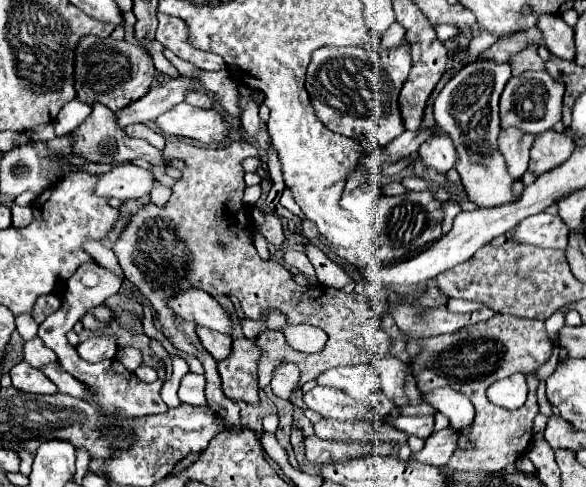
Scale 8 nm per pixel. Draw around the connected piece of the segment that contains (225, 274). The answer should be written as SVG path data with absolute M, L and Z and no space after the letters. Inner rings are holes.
M175 140L165 146L163 154L167 156L167 160L185 160L187 168L183 170L183 178L173 186L171 200L165 204L165 208L147 204L129 220L127 228L121 232L121 238L113 246L113 252L117 254L125 278L133 282L139 292L153 304L157 318L163 324L163 334L173 342L175 348L201 360L207 380L207 406L215 412L219 422L227 424L227 428L239 424L239 406L233 400L227 400L227 396L223 394L217 362L203 348L199 336L195 336L193 324L175 316L165 306L167 296L183 288L209 290L211 296L227 296L231 288L237 288L241 308L251 320L261 320L267 312L277 310L285 314L289 324L309 322L323 328L329 340L325 348L317 354L293 350L281 330L265 330L257 336L257 344L265 350L263 358L277 358L277 362L285 360L299 366L301 382L295 386L293 392L299 392L305 382L317 380L329 368L371 362L371 342L375 338L375 330L379 328L379 316L369 310L369 304L363 296L345 294L329 286L323 288L295 284L295 276L285 266L259 258L253 246L255 232L261 232L267 242L273 245L281 245L285 241L285 235L277 216L265 214L263 226L255 226L253 222L249 222L249 208L241 202L245 190L245 172L241 168L241 162L249 156L257 156L257 148L251 142L231 142L219 148L203 148ZM221 242L225 244L225 248L221 248Z

